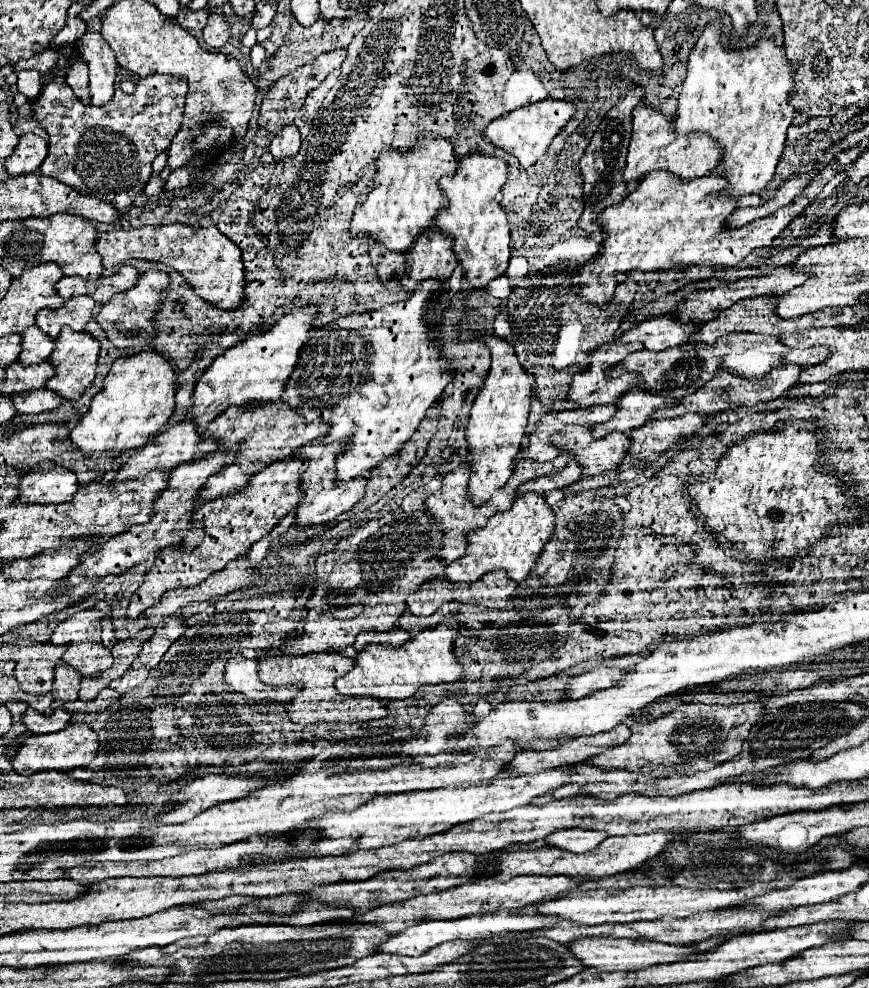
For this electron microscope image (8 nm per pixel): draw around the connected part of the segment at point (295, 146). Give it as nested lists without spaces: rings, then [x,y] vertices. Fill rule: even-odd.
[[[289,124],[275,134],[275,138],[269,144],[269,152],[275,158],[287,158],[287,156],[295,156],[299,152],[299,146],[301,146],[299,130],[295,124]]]

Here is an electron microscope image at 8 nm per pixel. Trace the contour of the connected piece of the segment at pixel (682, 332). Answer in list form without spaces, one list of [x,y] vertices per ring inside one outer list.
[[[659,316],[629,328],[615,342],[619,344],[641,342],[647,350],[659,352],[671,346],[685,344],[687,336],[691,336],[691,332],[695,332],[697,328],[699,324],[675,324],[675,320],[667,320],[667,316]]]

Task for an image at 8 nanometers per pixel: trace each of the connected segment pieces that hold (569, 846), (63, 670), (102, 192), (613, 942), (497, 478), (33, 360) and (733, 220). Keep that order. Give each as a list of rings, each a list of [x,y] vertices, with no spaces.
[[[569,828],[563,832],[555,832],[555,836],[549,836],[549,840],[543,840],[539,844],[531,844],[531,850],[543,848],[545,844],[565,848],[567,852],[583,854],[587,850],[593,850],[597,844],[601,844],[607,838],[605,832],[595,832],[595,830],[581,830],[581,828]]]
[[[59,662],[55,666],[55,678],[53,678],[53,690],[51,690],[51,694],[53,694],[51,708],[55,710],[69,700],[77,700],[79,698],[79,682],[81,682],[79,672],[73,666]]]
[[[153,74],[153,76],[135,76],[137,84],[135,94],[125,94],[115,88],[115,94],[111,102],[105,106],[83,106],[73,94],[69,84],[63,80],[63,76],[55,76],[49,80],[49,84],[41,90],[39,98],[33,102],[33,120],[37,120],[43,130],[49,134],[49,154],[45,162],[41,164],[39,172],[43,176],[51,176],[71,188],[81,186],[81,194],[93,196],[101,202],[113,204],[119,212],[129,208],[137,194],[143,192],[149,176],[151,176],[151,164],[161,154],[167,152],[171,146],[173,136],[179,132],[183,108],[185,108],[185,96],[187,96],[187,80],[183,76],[165,76],[165,74]]]
[[[587,936],[577,938],[571,944],[567,944],[571,954],[585,966],[585,968],[597,968],[605,972],[613,970],[635,970],[635,968],[647,968],[655,964],[669,964],[673,960],[681,960],[683,956],[697,954],[691,946],[673,946],[673,944],[661,944],[653,940],[643,938],[609,938],[609,936]]]
[[[487,336],[485,342],[491,348],[491,368],[485,378],[485,386],[475,396],[467,426],[467,444],[471,452],[471,478],[467,484],[467,496],[475,506],[485,504],[507,484],[509,476],[513,474],[513,458],[521,448],[521,438],[525,436],[535,384],[535,378],[527,374],[525,368],[517,362],[515,350],[507,340]]]
[[[31,326],[21,332],[21,348],[23,348],[19,354],[21,364],[39,364],[51,356],[55,340],[47,338],[37,326]]]
[[[759,206],[759,208],[739,208],[739,210],[735,210],[729,218],[727,218],[727,226],[731,226],[731,228],[735,228],[735,226],[743,226],[743,224],[747,224],[747,222],[753,222],[755,218],[761,218],[761,216],[765,216],[765,206]]]

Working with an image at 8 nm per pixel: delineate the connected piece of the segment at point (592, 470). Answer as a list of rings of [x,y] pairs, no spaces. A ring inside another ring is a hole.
[[[567,426],[557,432],[551,442],[561,454],[571,454],[583,468],[583,476],[615,470],[627,456],[629,438],[621,432],[611,432],[603,440],[595,440],[587,426]]]

